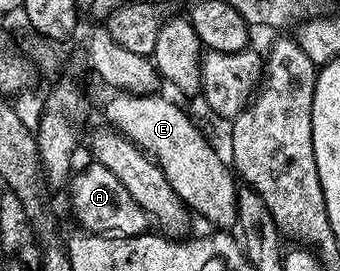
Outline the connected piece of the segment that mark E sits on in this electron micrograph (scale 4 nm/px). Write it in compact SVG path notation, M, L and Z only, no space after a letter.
M112 93L103 106L103 114L110 125L138 146L148 158L161 168L165 180L177 192L188 211L200 214L215 228L231 228L236 225L237 196L239 190L232 167L211 147L211 142L195 127L195 122L175 102L162 98L162 93L125 94Z

